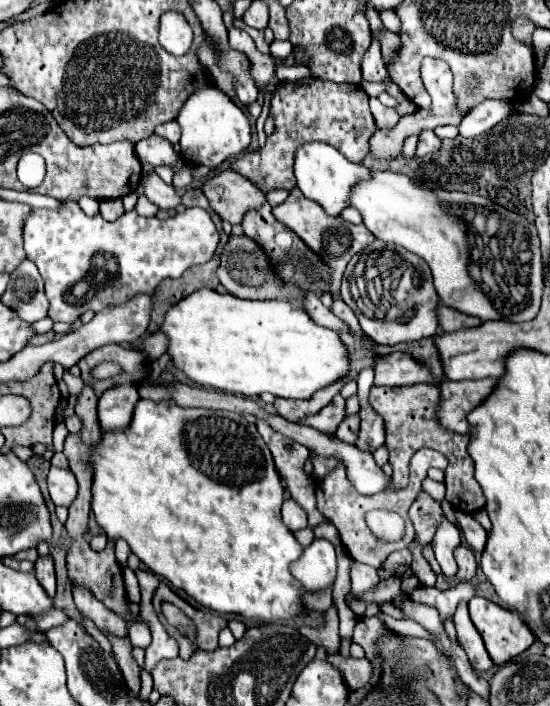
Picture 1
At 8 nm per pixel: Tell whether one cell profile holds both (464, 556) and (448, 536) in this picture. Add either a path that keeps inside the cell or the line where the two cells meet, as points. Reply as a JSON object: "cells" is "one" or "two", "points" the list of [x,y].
{"cells":"two","points":[[455,576],[458,571],[458,565],[453,553],[454,550],[459,545],[461,545]]}

